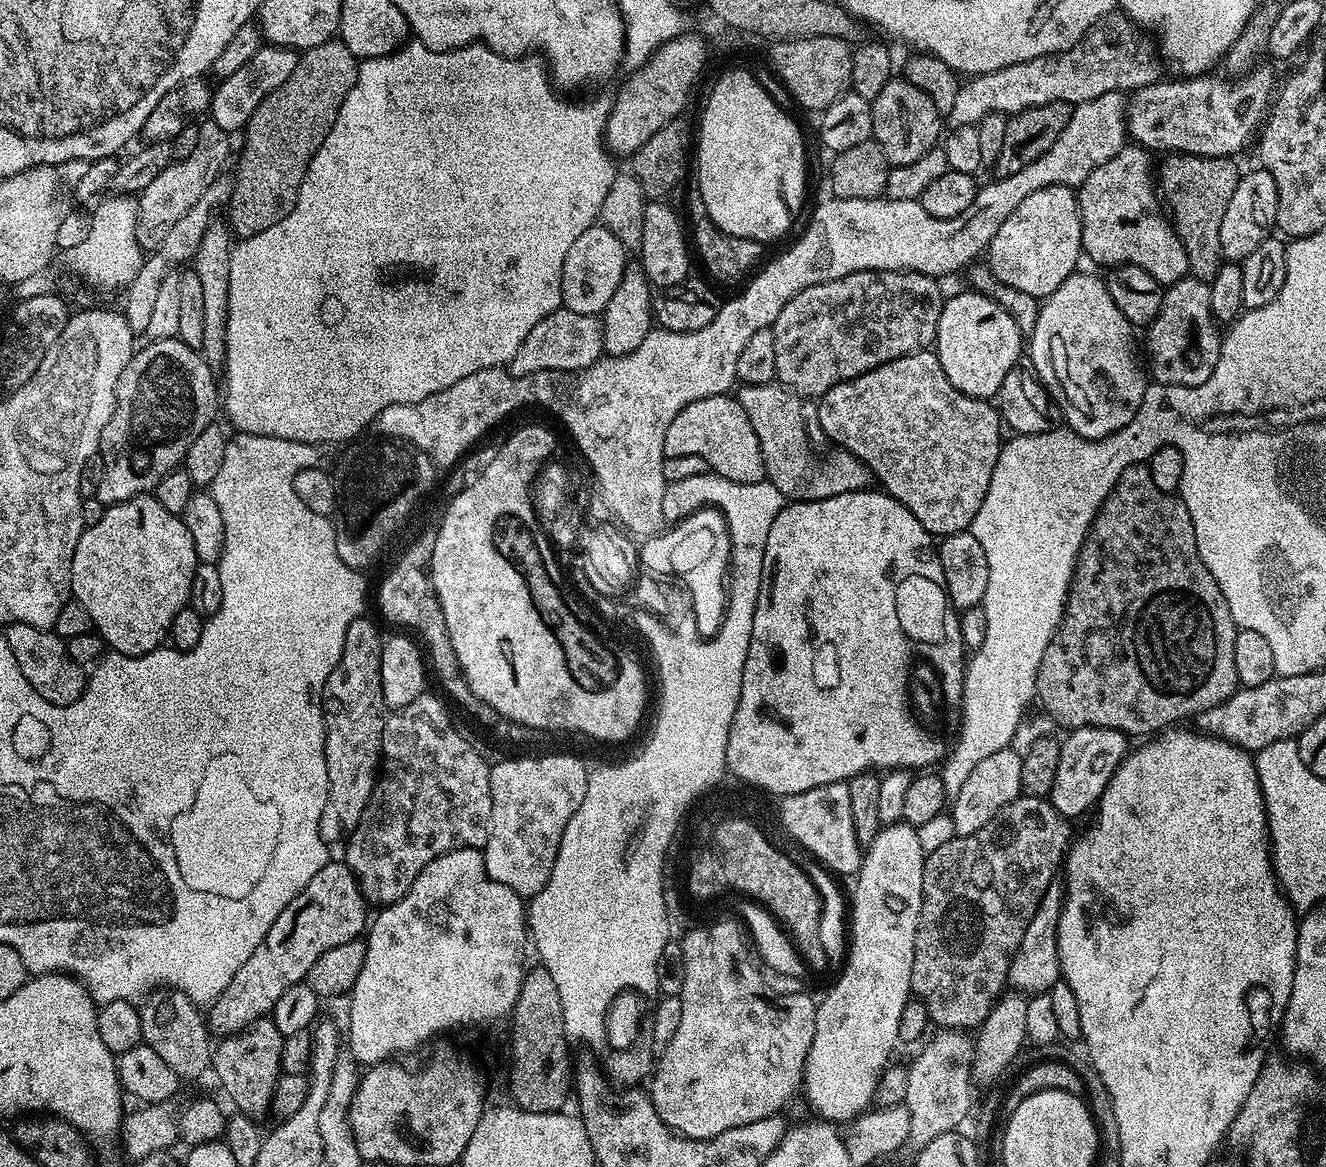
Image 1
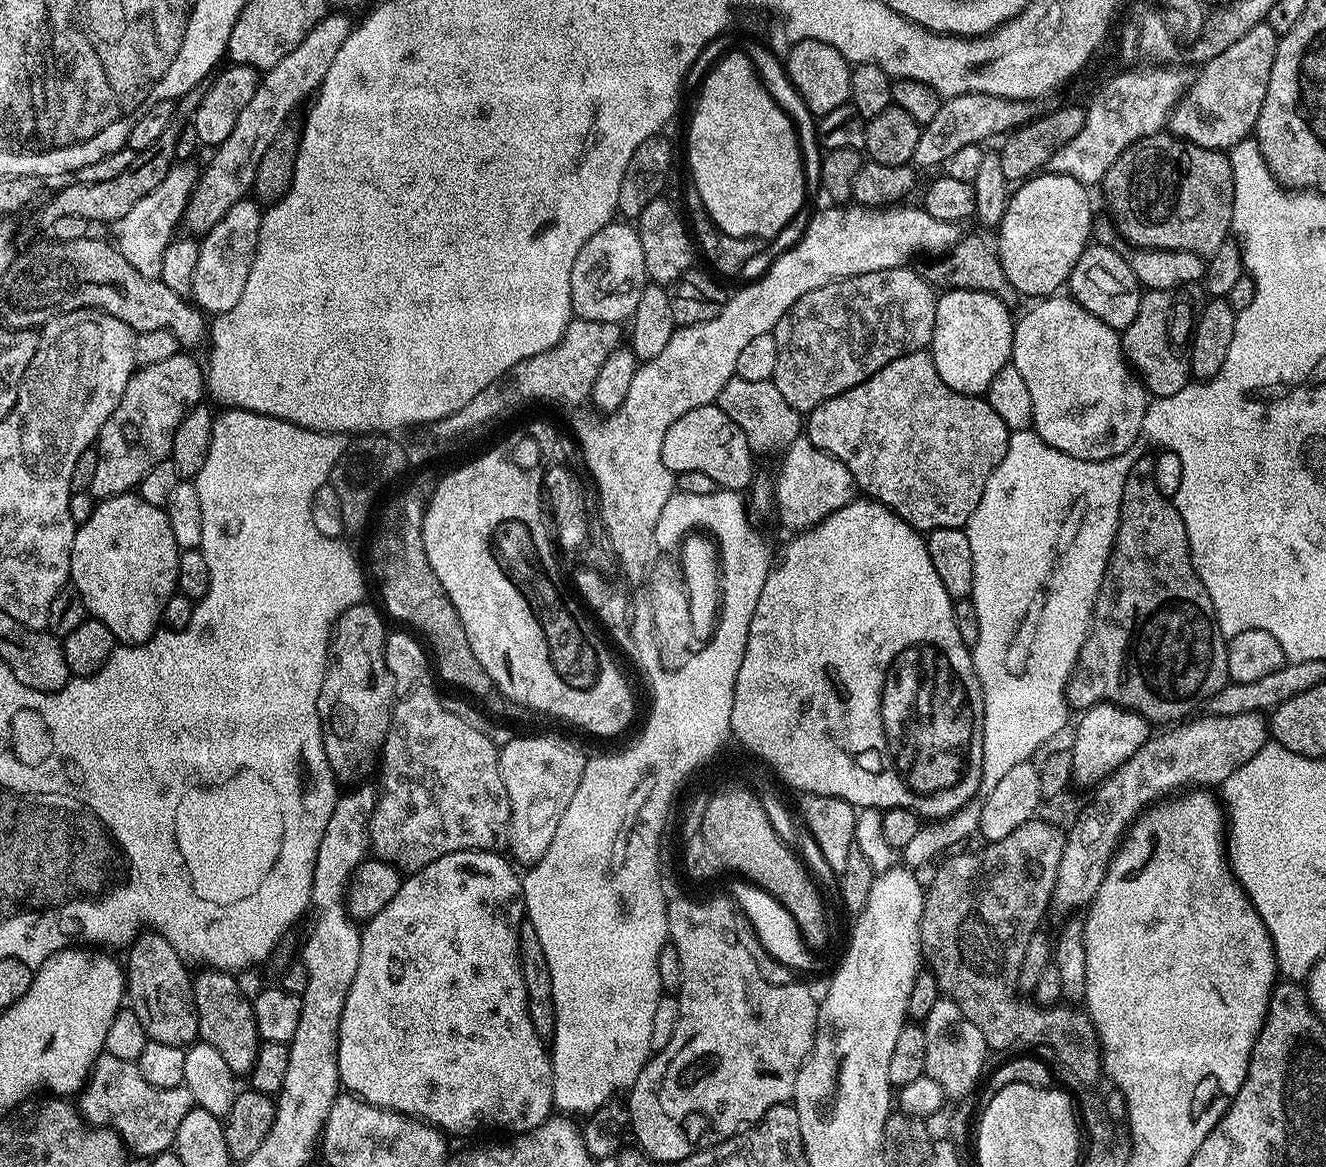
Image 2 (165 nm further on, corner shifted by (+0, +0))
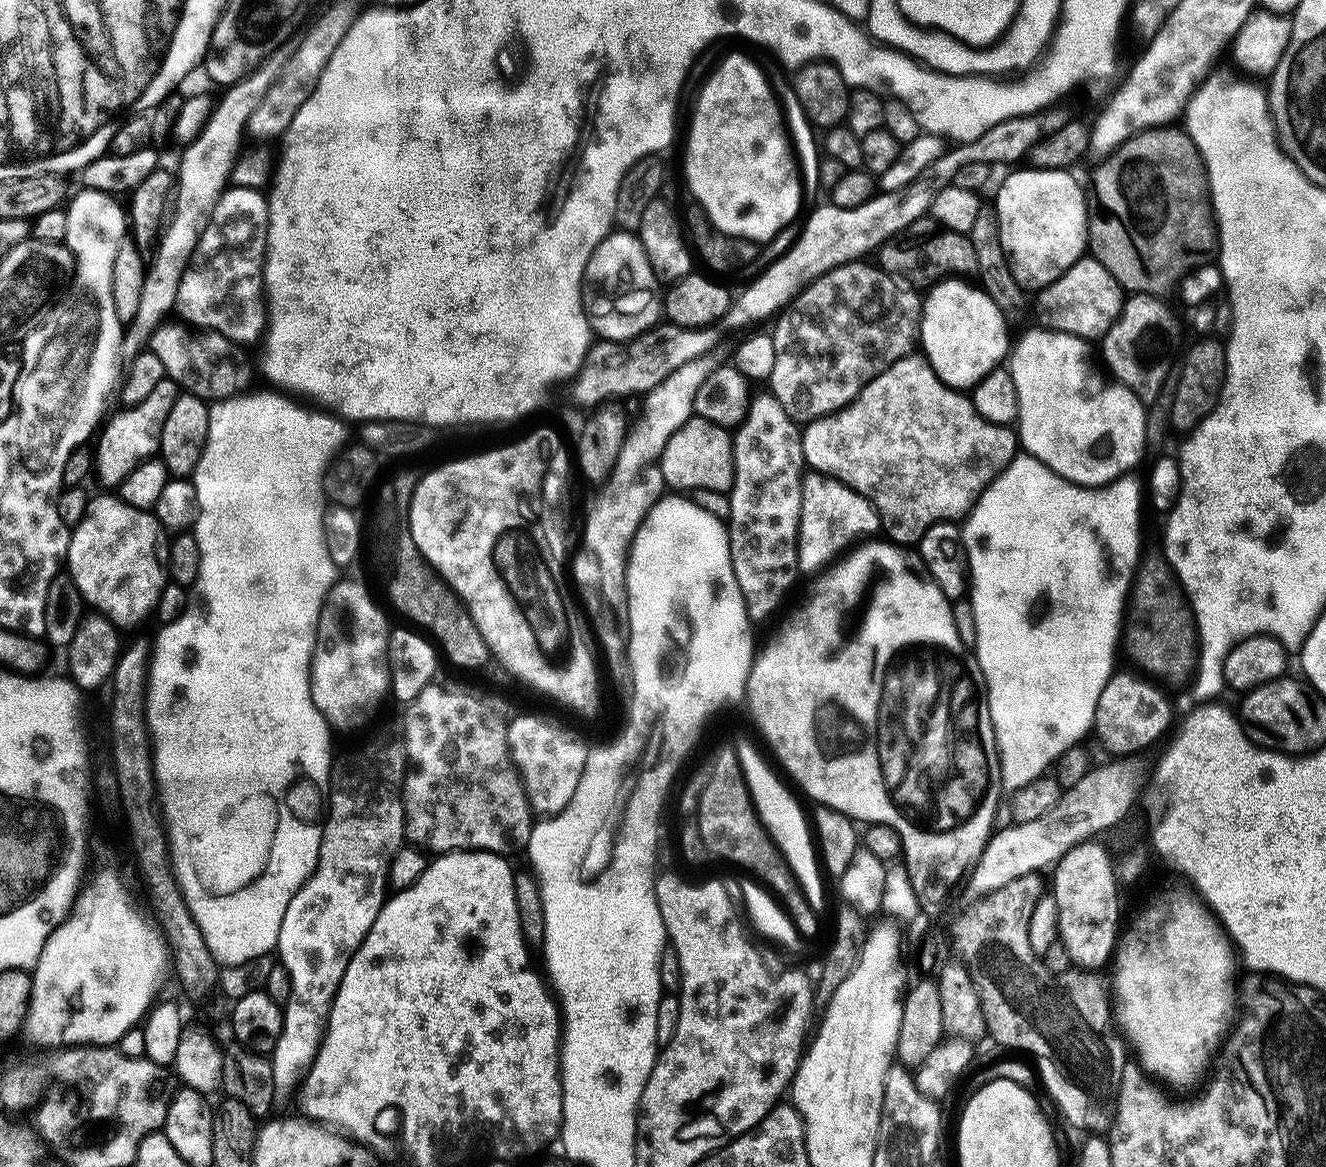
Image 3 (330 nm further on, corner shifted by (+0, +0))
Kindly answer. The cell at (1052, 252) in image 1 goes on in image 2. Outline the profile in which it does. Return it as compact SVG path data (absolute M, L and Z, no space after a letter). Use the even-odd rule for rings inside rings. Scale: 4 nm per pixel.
M1037 174L1017 188L1009 195L1008 208L998 221L1000 265L1021 297L1047 298L1069 283L1078 258L1089 247L1094 232L1092 200L1085 184L1062 175Z

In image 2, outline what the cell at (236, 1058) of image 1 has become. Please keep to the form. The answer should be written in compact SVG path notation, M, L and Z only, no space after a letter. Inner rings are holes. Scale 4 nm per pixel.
M218 968L200 971L204 972L196 972L192 982L193 998L197 1006L199 1039L214 1046L218 1054L226 1058L226 1066L230 1066L232 1072L251 1073L254 1058L258 1058L262 1041L258 1034L258 1026L254 1022L250 996L240 989L237 977L233 973L221 972Z

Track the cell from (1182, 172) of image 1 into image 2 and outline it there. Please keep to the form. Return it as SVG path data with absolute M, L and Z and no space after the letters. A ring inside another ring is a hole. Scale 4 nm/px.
M1171 134L1143 136L1110 166L1102 181L1103 188L1119 239L1129 240L1133 249L1161 248L1209 258L1216 255L1232 232L1234 174L1231 159L1221 149L1203 148Z

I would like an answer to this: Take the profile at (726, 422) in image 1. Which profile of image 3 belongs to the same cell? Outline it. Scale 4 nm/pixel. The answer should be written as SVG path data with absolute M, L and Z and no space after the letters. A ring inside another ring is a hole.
M693 415L678 429L674 438L666 442L666 450L660 459L660 469L665 485L672 490L718 490L731 492L734 482L733 433L706 418Z

